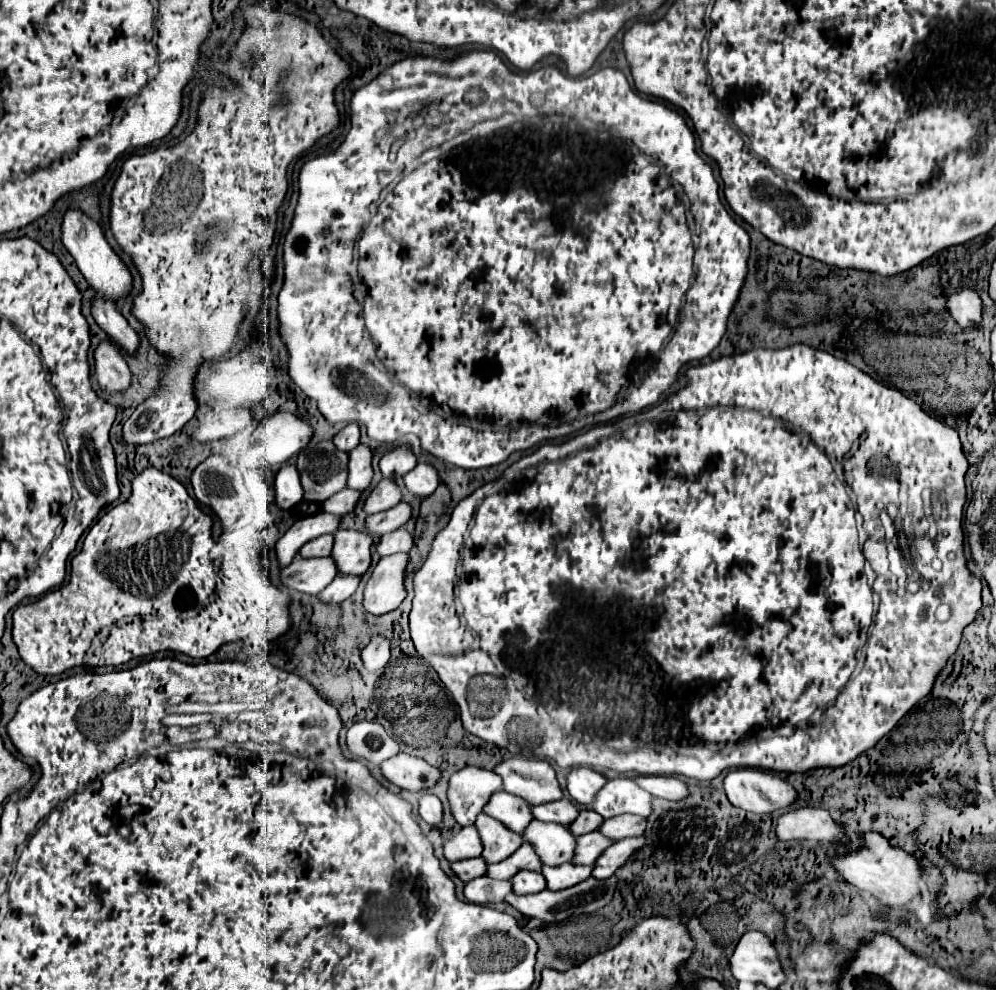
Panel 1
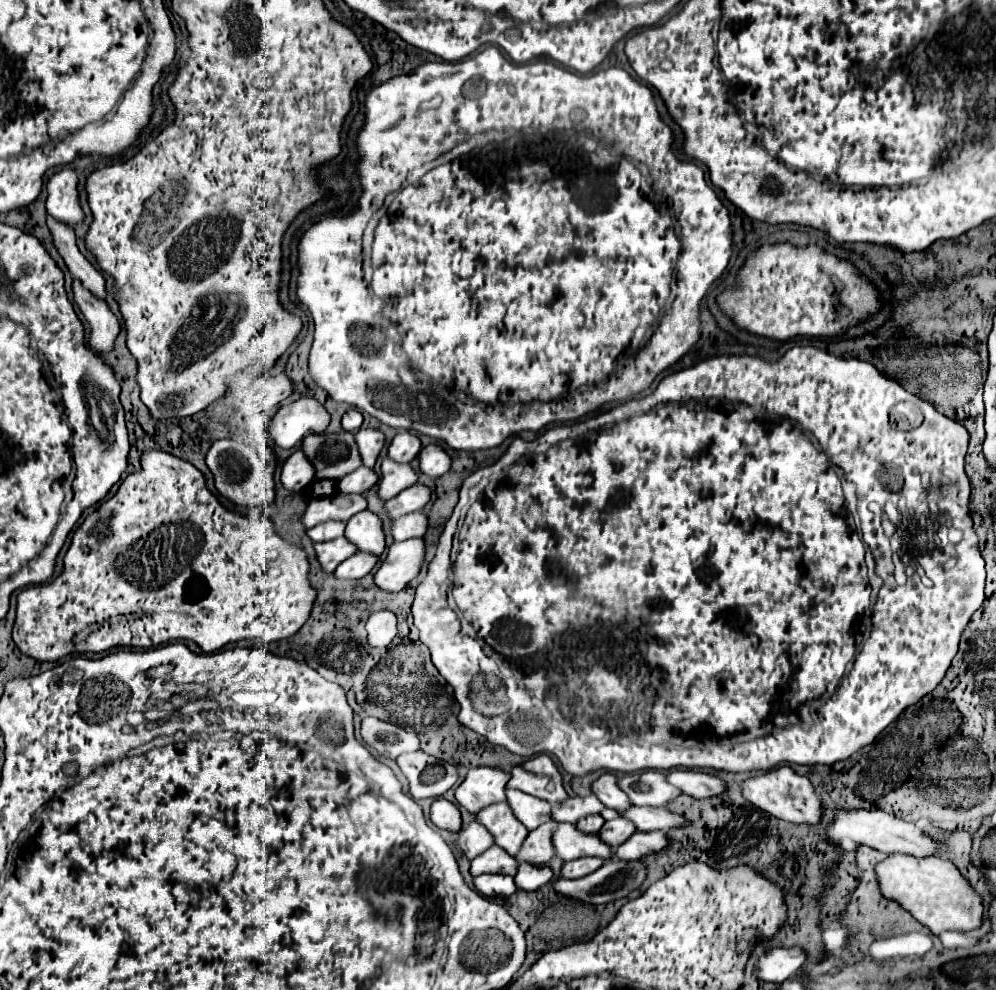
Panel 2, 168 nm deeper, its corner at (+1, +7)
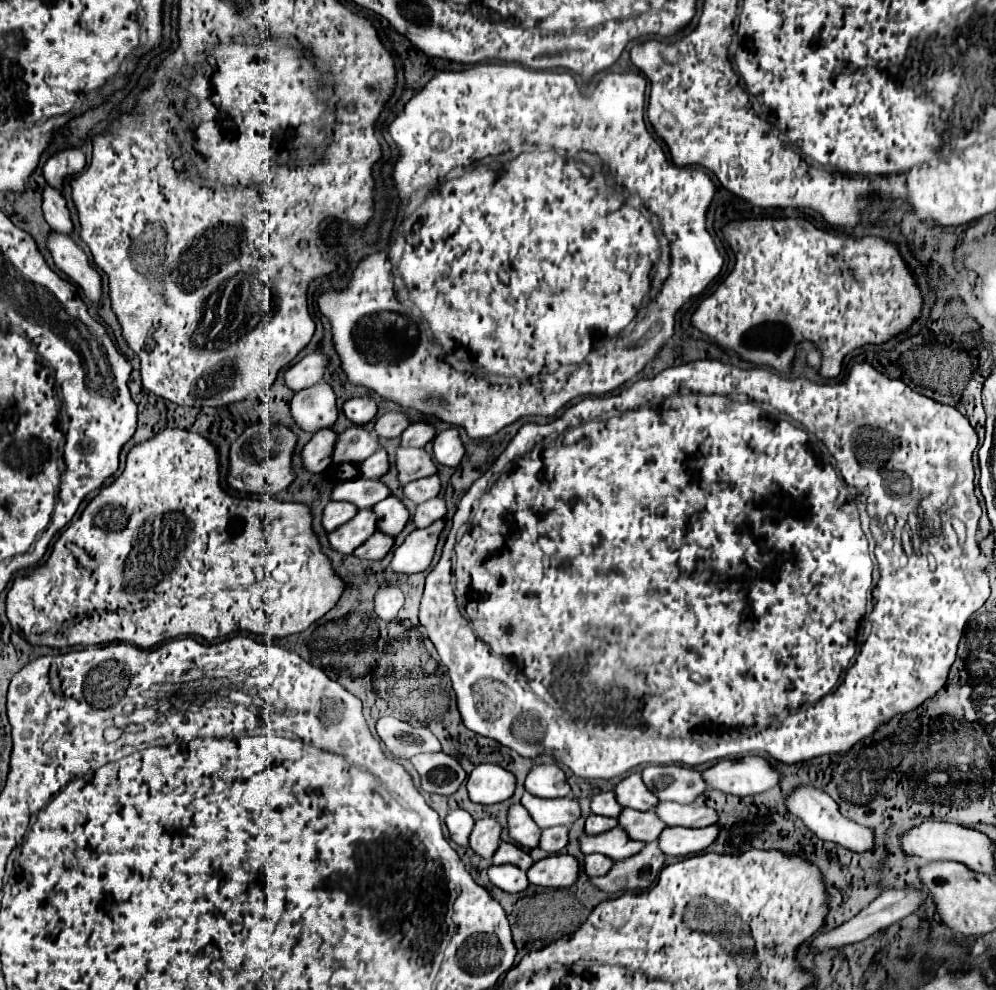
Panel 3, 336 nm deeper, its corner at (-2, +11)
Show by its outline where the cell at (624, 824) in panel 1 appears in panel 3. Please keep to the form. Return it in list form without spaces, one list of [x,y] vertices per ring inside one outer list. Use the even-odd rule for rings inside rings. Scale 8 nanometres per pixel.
[[[659,802],[653,812],[667,826],[687,826],[687,828],[705,828],[715,824],[715,810],[695,804],[679,802]]]

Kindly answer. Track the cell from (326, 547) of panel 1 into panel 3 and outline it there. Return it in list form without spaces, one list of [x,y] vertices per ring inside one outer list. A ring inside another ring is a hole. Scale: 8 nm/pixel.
[[[329,502],[323,510],[323,518],[321,518],[321,524],[325,528],[325,532],[333,532],[335,528],[343,526],[345,522],[349,522],[353,516],[357,514],[357,508],[353,504],[333,504]]]

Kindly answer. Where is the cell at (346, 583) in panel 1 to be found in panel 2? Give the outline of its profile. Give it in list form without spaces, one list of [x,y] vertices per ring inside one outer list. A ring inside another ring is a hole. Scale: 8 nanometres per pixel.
[[[356,552],[354,556],[350,556],[348,560],[344,560],[338,568],[336,568],[336,576],[338,578],[348,578],[348,580],[356,580],[356,578],[364,578],[366,574],[372,572],[372,568],[378,564],[378,556],[372,556],[370,552]]]

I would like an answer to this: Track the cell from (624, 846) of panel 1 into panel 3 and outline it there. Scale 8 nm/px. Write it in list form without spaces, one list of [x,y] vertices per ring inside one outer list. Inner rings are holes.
[[[665,828],[657,840],[659,850],[669,856],[691,856],[703,852],[719,834],[719,828]]]

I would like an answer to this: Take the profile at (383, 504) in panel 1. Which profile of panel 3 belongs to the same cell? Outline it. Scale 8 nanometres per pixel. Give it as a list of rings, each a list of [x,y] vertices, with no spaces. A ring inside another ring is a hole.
[[[397,448],[397,458],[395,458],[395,466],[397,466],[397,478],[401,482],[401,486],[405,486],[407,482],[419,480],[419,478],[427,478],[433,476],[437,472],[431,456],[421,448]]]

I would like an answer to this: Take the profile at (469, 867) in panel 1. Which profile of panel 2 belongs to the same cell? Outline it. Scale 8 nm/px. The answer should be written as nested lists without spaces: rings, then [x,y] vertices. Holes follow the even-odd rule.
[[[492,846],[488,848],[484,854],[480,854],[478,858],[472,860],[472,876],[480,876],[480,874],[510,874],[514,876],[518,868],[518,862],[514,856],[508,856],[508,852],[504,852],[500,846]]]

